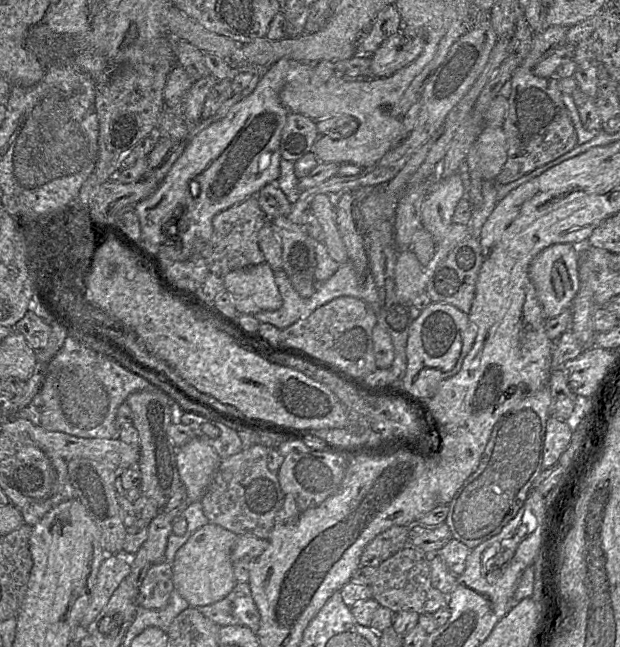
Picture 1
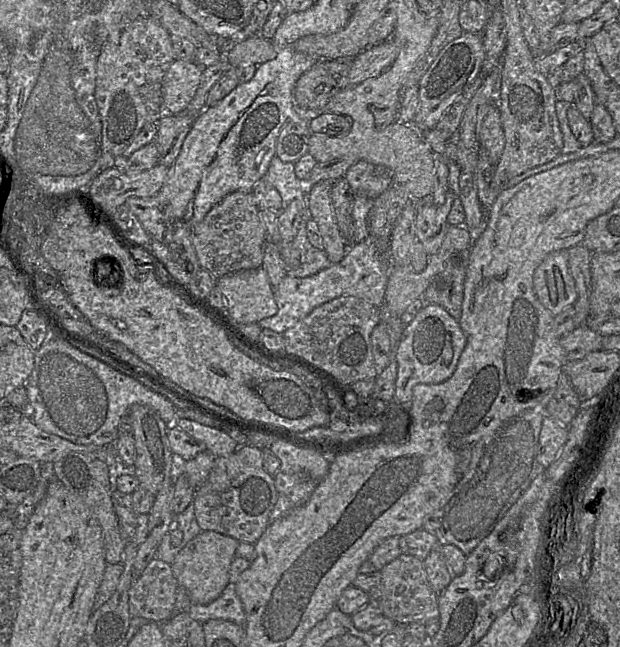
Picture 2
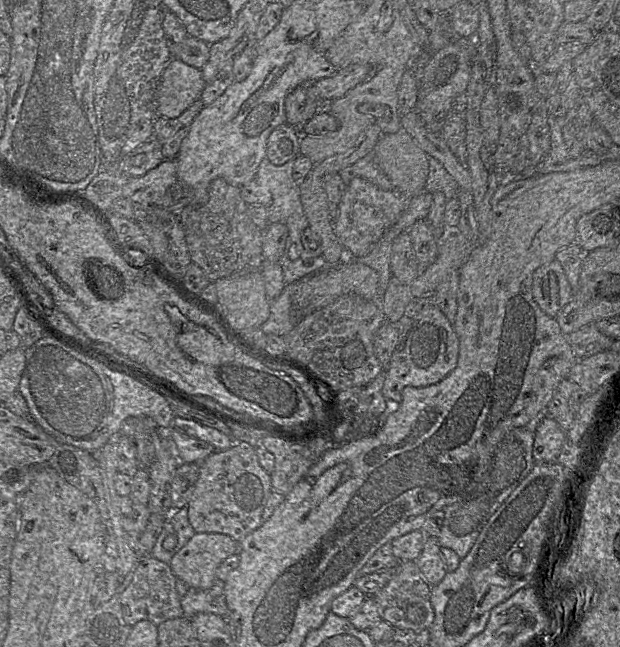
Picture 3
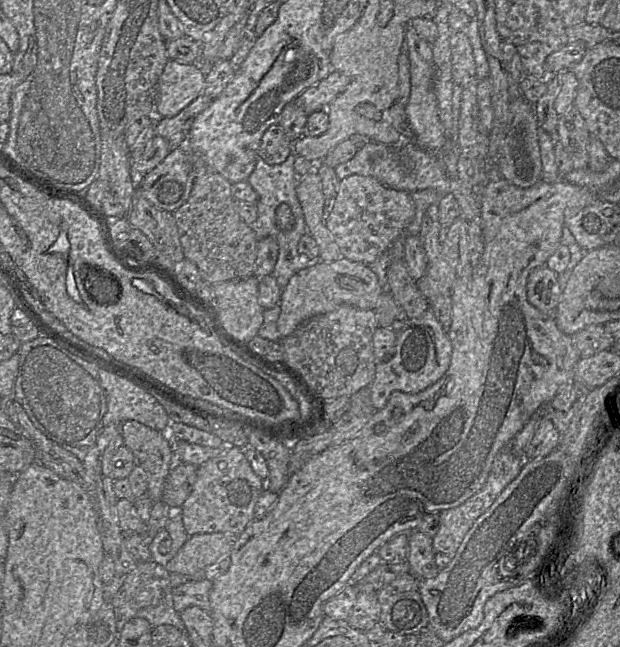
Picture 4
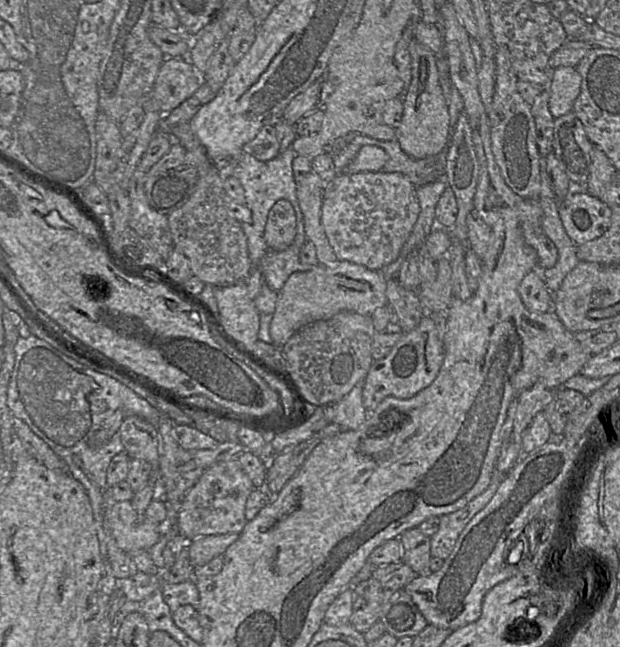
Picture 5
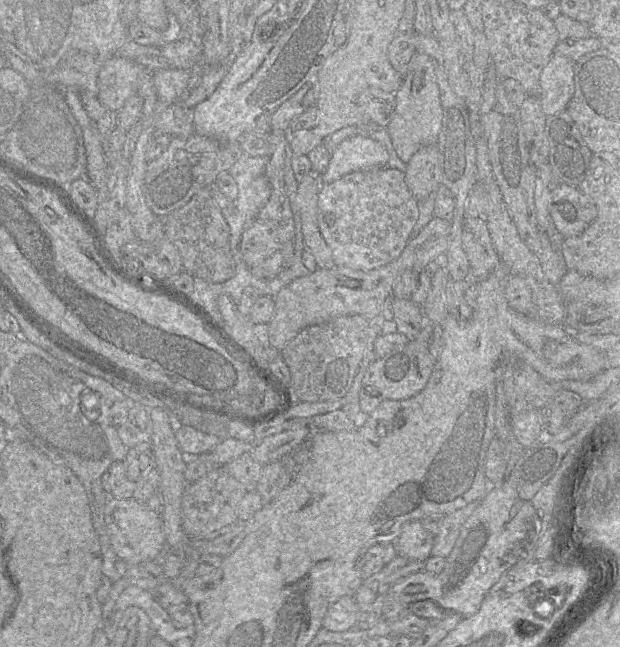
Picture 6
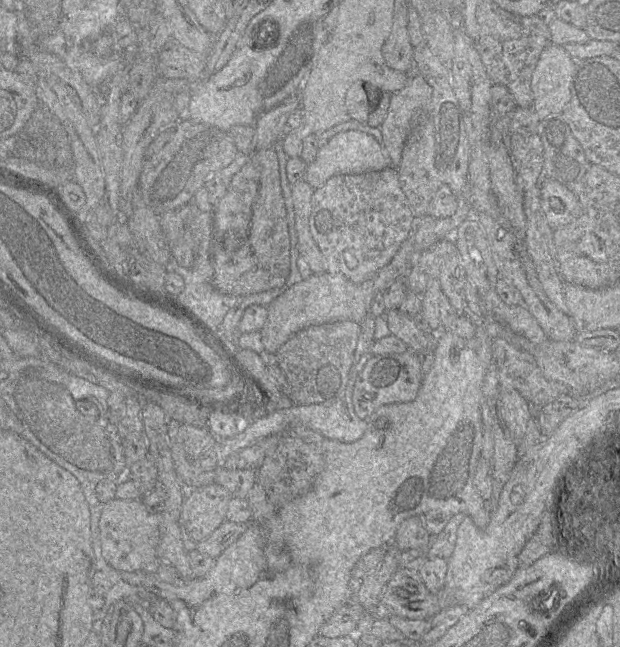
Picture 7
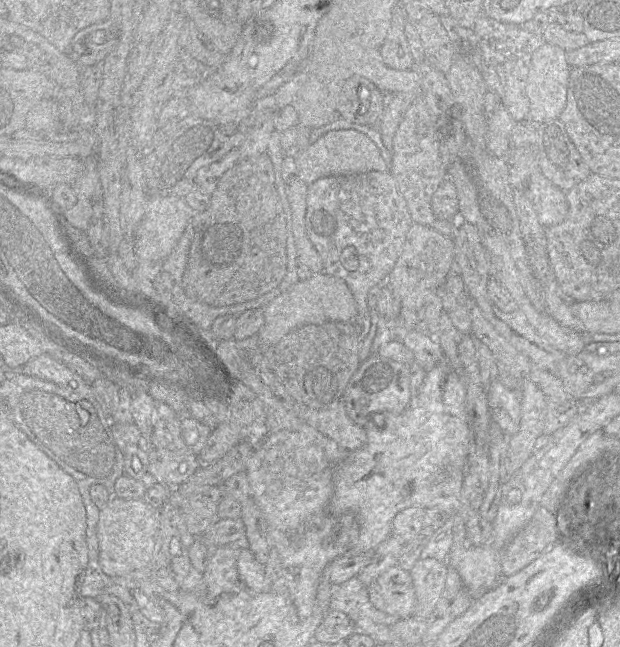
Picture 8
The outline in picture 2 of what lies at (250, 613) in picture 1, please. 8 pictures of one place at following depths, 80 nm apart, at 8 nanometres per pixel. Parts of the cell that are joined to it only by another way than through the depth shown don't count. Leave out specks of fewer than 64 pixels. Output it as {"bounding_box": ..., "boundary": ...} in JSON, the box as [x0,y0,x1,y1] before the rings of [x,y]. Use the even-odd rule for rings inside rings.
{"bounding_box":[186,583,246,625],"boundary":[[[229,583],[213,602],[191,603],[186,611],[193,619],[202,623],[210,619],[222,619],[244,625],[246,620],[242,601],[235,590],[235,583]]]}

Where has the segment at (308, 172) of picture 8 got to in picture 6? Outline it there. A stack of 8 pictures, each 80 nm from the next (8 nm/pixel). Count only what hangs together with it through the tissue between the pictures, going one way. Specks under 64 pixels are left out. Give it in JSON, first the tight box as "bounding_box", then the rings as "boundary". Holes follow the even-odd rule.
{"bounding_box":[319,136,389,184],"boundary":[[[353,136],[338,145],[319,180],[324,184],[354,171],[382,169],[388,160],[389,155],[379,142],[367,136]]]}

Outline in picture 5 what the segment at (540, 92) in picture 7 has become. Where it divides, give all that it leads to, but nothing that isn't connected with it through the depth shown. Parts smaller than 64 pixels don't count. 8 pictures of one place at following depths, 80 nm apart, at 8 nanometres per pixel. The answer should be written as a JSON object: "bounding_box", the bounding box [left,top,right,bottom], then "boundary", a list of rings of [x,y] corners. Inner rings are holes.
{"bounding_box":[548,66,581,118],"boundary":[[[561,66],[553,69],[548,87],[548,107],[554,118],[572,110],[573,103],[580,93],[580,85],[581,77],[574,67]]]}

